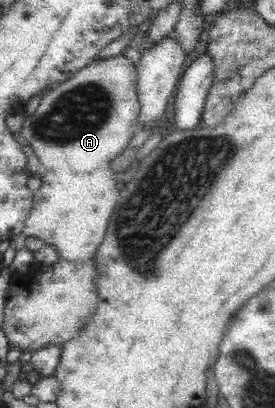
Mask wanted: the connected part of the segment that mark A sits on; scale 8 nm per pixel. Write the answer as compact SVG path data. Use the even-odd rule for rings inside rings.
M122 53L95 59L75 72L71 79L49 89L35 113L23 121L20 135L27 141L27 146L33 149L33 154L39 158L44 170L41 187L32 191L32 209L22 234L39 238L47 246L53 246L59 260L73 263L93 260L103 243L120 194L118 181L115 180L116 173L109 168L109 163L116 155L124 152L133 135L140 129L137 124L140 111L137 81L136 67Z

